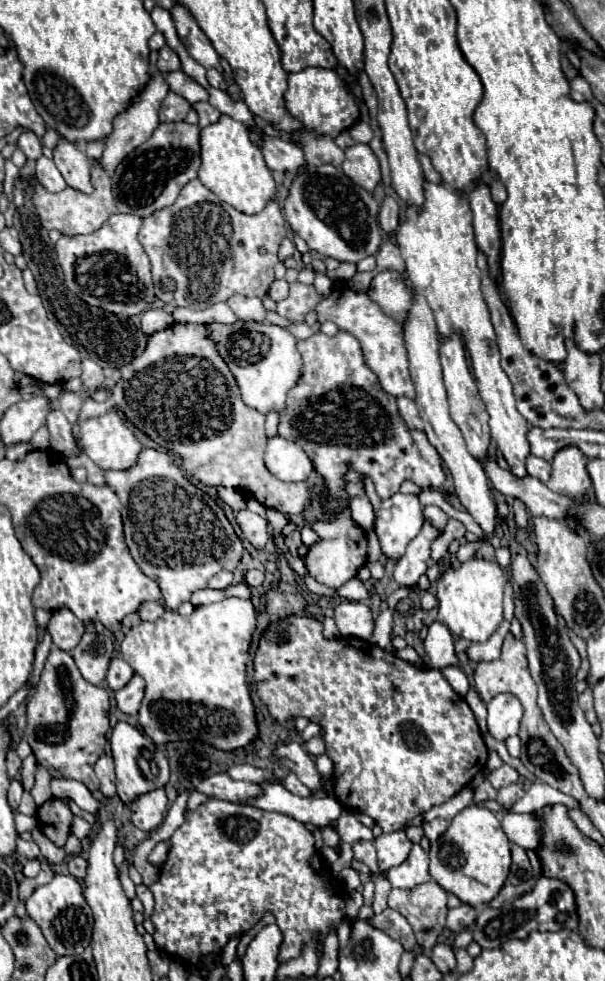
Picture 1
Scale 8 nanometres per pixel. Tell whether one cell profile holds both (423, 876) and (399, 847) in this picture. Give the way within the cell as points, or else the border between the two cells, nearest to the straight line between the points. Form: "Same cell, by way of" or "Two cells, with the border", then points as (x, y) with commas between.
Two cells, with the border (385, 874), (391, 867), (396, 867), (407, 859), (414, 844)

